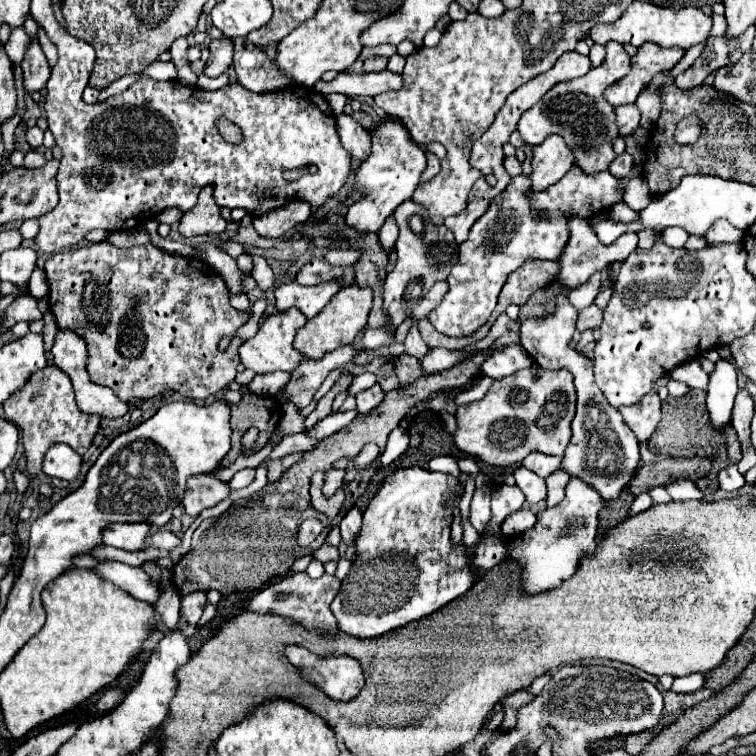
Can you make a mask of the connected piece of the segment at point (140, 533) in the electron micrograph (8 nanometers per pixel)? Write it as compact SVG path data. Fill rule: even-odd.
M110 524L102 538L106 546L114 546L128 552L140 552L146 550L146 536L150 532L150 524Z

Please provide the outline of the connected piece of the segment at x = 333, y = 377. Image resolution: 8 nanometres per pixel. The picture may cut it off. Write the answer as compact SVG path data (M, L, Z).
M334 370L332 371L325 381L322 383L320 388L315 392L314 394L314 401L320 400L329 390L330 388L335 384L335 382L339 379L339 377L344 374L346 370Z

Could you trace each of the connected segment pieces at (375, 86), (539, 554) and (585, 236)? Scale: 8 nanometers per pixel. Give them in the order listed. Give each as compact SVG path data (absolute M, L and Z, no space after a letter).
M382 70L378 74L356 74L356 72L342 72L338 74L332 82L322 82L316 84L316 92L322 96L328 96L332 92L344 94L348 98L358 98L358 96L376 96L388 90L396 90L402 84L402 76L392 74L388 70Z
M570 478L566 496L560 504L540 510L538 522L530 530L518 536L508 536L506 540L502 538L508 548L508 558L520 564L520 590L524 594L534 596L558 588L578 570L580 560L594 554L598 512L604 506L606 500L590 484L580 478Z
M572 214L572 216L568 218L568 230L570 230L570 240L568 240L565 246L564 254L560 260L558 260L558 264L560 264L560 274L558 274L558 278L556 278L558 282L564 282L568 288L580 286L580 284L588 282L588 278L590 278L594 272L604 270L606 266L610 266L610 264L616 262L616 260L628 258L628 256L636 250L636 246L638 246L638 236L632 234L632 232L620 236L620 240L616 240L612 246L600 244L600 242L598 242L598 236L592 232L590 224L588 224L584 218L576 216L576 214Z

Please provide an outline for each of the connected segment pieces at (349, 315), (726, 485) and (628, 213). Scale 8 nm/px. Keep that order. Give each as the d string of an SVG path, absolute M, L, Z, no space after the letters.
M352 284L350 288L342 288L342 292L336 292L336 296L332 296L332 300L324 306L324 312L320 312L316 320L306 322L306 326L298 332L294 340L294 348L310 360L320 360L320 356L340 346L352 344L356 334L366 326L370 308L372 308L372 292L368 292L368 288L360 288L356 284Z
M737 465L722 468L718 472L718 482L720 482L720 488L726 490L726 492L734 492L734 490L738 490L738 488L742 488L746 484L744 476L738 472Z
M618 202L614 208L612 208L616 220L622 220L622 222L628 222L628 220L634 220L636 218L636 212L632 212L630 208L624 206L624 202Z

